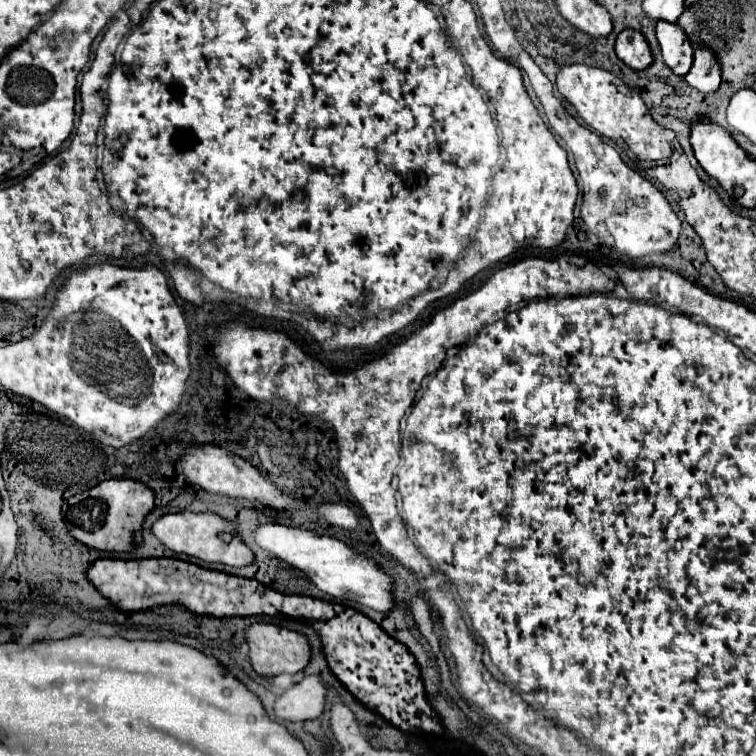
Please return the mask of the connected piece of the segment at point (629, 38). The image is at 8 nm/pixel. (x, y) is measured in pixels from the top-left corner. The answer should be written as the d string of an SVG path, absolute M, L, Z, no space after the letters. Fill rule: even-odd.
M625 29L617 35L615 51L617 51L617 57L625 65L629 65L637 71L645 69L653 63L653 53L651 53L647 39L639 31L633 31L633 29Z

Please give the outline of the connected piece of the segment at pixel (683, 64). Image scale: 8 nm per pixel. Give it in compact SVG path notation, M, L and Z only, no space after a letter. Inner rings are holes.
M657 21L657 39L663 51L665 63L673 69L675 75L685 75L693 65L693 47L685 31L677 23Z

